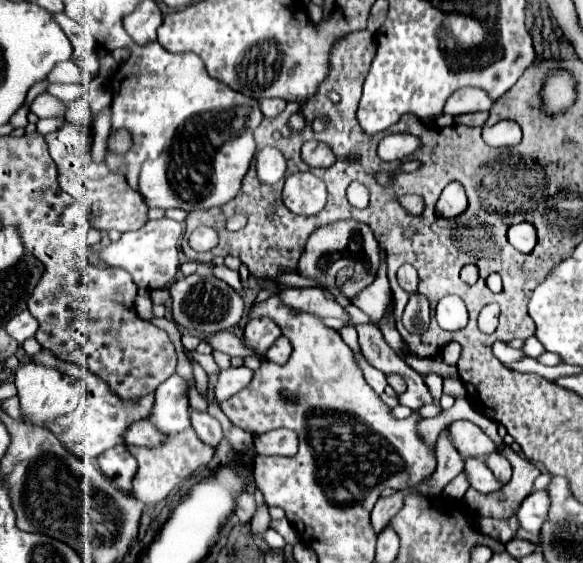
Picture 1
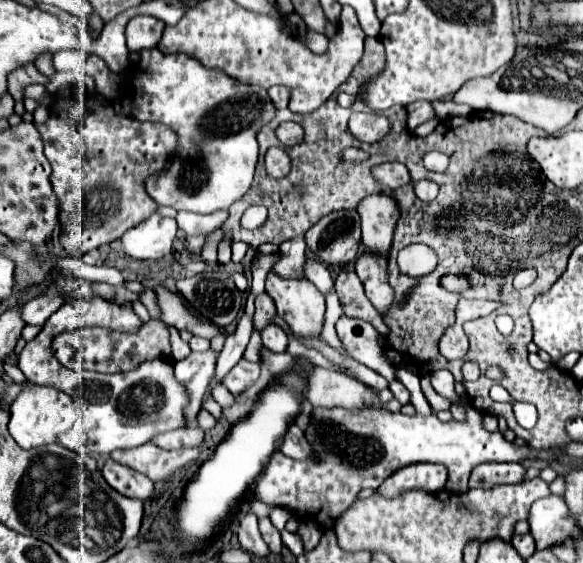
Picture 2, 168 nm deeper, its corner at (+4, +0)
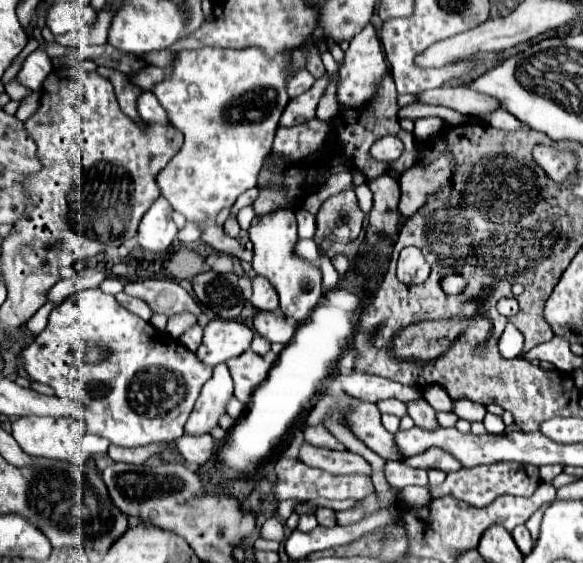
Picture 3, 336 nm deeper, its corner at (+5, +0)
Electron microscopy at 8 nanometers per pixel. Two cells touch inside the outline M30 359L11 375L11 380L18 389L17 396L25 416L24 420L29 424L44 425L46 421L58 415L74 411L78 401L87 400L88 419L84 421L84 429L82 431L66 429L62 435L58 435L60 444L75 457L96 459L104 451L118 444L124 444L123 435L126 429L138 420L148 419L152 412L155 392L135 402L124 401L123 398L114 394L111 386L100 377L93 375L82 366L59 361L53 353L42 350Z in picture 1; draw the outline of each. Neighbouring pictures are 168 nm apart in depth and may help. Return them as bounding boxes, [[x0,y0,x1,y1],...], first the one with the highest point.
[[30,350,155,459],[11,360,87,425]]

